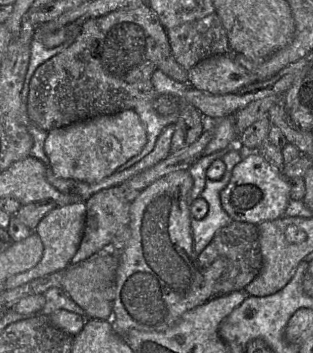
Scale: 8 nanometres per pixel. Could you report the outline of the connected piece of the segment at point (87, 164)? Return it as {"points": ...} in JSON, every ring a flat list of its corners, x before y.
{"points":[[130,109,56,128,48,133,44,150,57,177,97,183,138,155,146,142,145,127,137,112]]}

